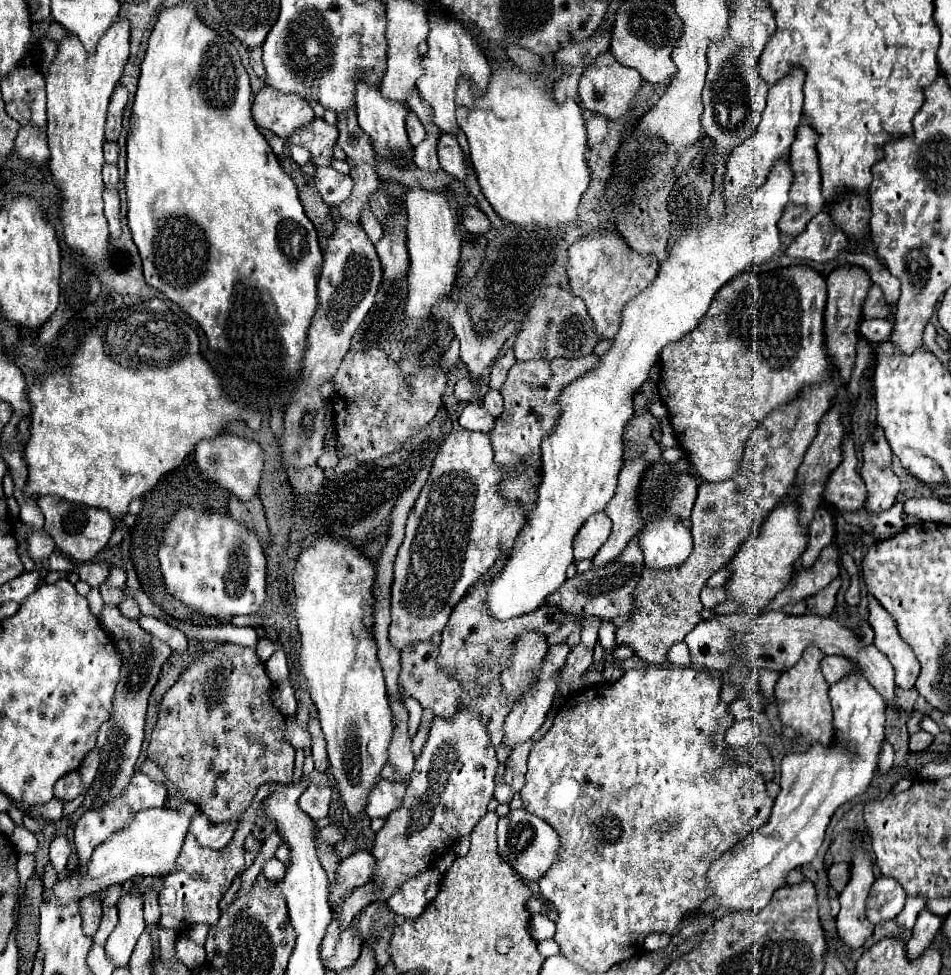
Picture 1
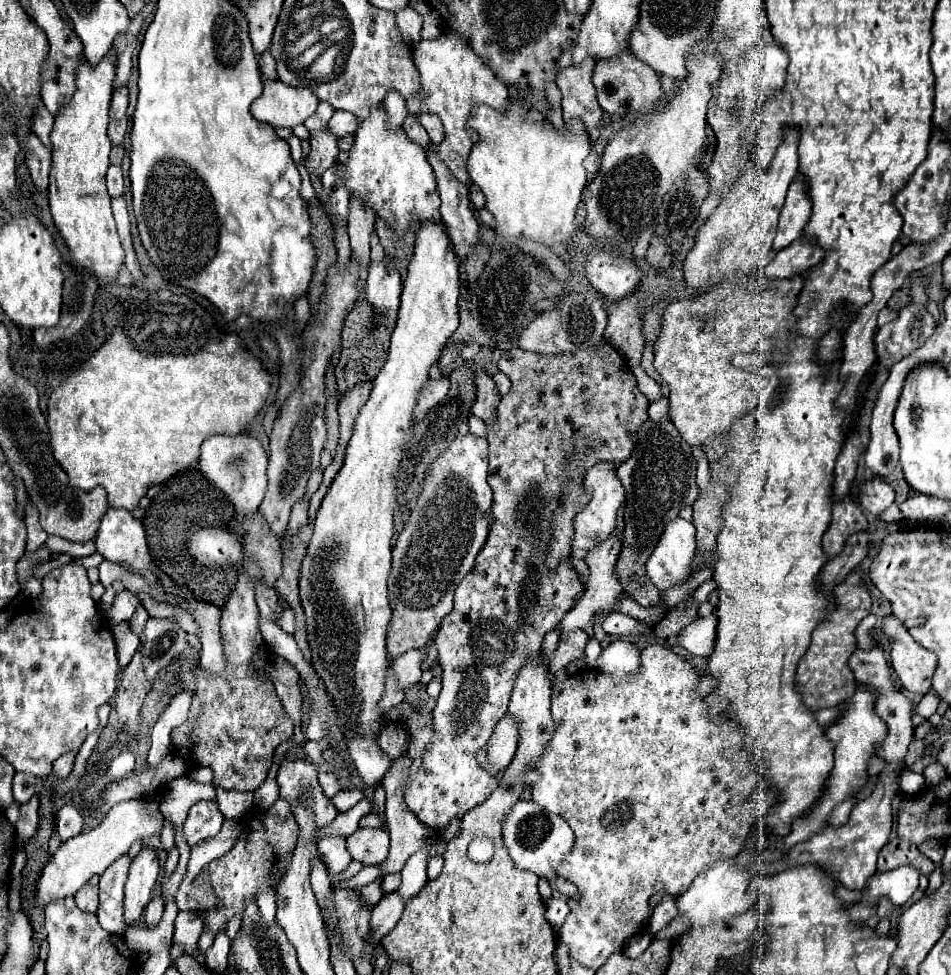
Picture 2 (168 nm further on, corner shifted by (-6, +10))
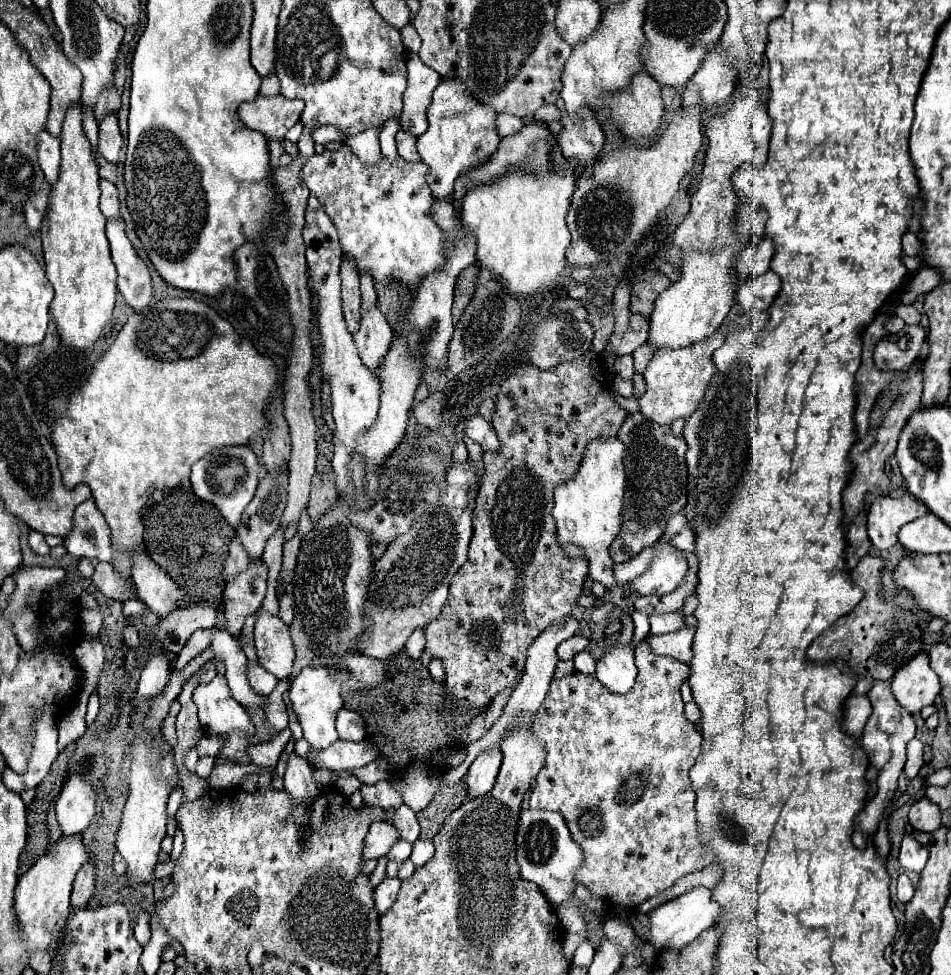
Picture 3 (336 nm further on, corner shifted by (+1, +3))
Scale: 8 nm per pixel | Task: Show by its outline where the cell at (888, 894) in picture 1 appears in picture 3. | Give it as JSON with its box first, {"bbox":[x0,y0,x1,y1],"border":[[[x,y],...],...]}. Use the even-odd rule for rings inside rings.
{"bbox":[898,874,914,904],"border":[[[900,874],[900,878],[898,878],[898,900],[902,904],[906,904],[912,896],[914,896],[914,886],[912,886],[910,878],[906,874]]]}

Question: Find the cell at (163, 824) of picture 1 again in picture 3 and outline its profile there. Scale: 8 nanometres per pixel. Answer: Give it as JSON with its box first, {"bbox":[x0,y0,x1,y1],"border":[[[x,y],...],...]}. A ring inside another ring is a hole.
{"bbox":[12,836,92,954],"border":[[[70,836],[70,838],[62,838],[56,850],[40,856],[36,864],[24,876],[20,876],[14,888],[12,906],[18,918],[20,930],[26,934],[28,954],[34,954],[36,950],[46,950],[50,954],[54,952],[58,944],[56,934],[64,928],[66,918],[70,914],[70,892],[72,892],[74,876],[86,860],[92,860],[92,856],[84,848],[82,840]]]}

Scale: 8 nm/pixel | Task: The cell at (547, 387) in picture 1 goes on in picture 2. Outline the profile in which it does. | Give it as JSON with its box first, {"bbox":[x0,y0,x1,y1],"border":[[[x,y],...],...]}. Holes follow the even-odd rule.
{"bbox":[405,341,649,831],"border":[[[599,341],[597,345],[589,347],[589,349],[583,349],[583,351],[577,351],[577,353],[565,353],[565,355],[539,355],[539,353],[529,353],[525,349],[511,349],[507,351],[501,359],[499,359],[499,369],[511,379],[511,389],[507,395],[501,397],[501,403],[497,407],[497,415],[491,423],[487,423],[487,441],[489,441],[489,485],[493,489],[493,517],[495,517],[495,523],[491,527],[491,533],[489,533],[489,539],[485,543],[485,547],[481,549],[481,553],[477,555],[477,561],[475,561],[475,567],[473,571],[461,581],[461,585],[455,589],[455,607],[453,611],[445,617],[445,621],[439,625],[439,631],[437,631],[437,637],[435,637],[435,645],[437,645],[437,651],[439,651],[439,663],[443,667],[443,689],[441,689],[441,695],[437,699],[437,705],[433,709],[433,731],[437,733],[437,739],[431,743],[431,747],[425,751],[423,755],[423,763],[421,767],[417,769],[417,773],[411,775],[409,779],[409,785],[405,789],[405,805],[409,807],[409,811],[413,811],[417,815],[417,819],[427,825],[427,829],[433,829],[433,831],[441,831],[445,829],[453,817],[463,817],[469,809],[481,805],[481,801],[487,801],[489,799],[489,793],[493,793],[493,789],[497,789],[499,781],[495,777],[491,777],[487,771],[483,771],[483,767],[477,763],[475,755],[477,751],[485,749],[491,733],[493,733],[493,727],[497,725],[497,721],[507,713],[507,705],[509,705],[509,697],[511,697],[511,689],[513,689],[513,683],[515,683],[515,677],[517,677],[517,671],[521,669],[521,665],[527,661],[527,657],[539,653],[541,649],[541,641],[545,637],[547,631],[555,629],[557,627],[557,621],[561,621],[561,617],[565,617],[565,613],[575,605],[575,599],[577,595],[583,591],[583,585],[577,577],[577,573],[573,571],[573,567],[569,565],[569,559],[567,561],[561,561],[559,569],[557,571],[549,571],[545,567],[545,555],[549,553],[549,541],[551,541],[551,515],[553,511],[559,507],[559,491],[561,487],[565,485],[565,481],[569,481],[569,475],[575,471],[573,463],[569,459],[565,459],[565,455],[561,453],[563,445],[565,443],[579,443],[579,445],[585,445],[585,447],[591,447],[591,453],[589,457],[585,459],[587,465],[591,467],[593,463],[597,461],[613,461],[613,463],[621,463],[621,461],[627,461],[629,459],[629,453],[633,453],[633,445],[637,443],[637,429],[649,419],[647,411],[649,411],[649,401],[647,397],[639,391],[637,387],[637,381],[633,377],[630,368],[619,355],[617,349],[613,349],[613,345],[609,345],[607,341]]]}

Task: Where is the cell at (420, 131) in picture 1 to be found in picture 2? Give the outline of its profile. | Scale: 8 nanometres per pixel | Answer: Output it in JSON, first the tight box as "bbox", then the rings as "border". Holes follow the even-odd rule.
{"bbox":[403,115,431,147],"border":[[[407,115],[407,119],[403,121],[403,129],[405,129],[407,137],[409,137],[411,141],[415,141],[417,145],[427,147],[427,145],[431,143],[431,141],[429,141],[429,135],[427,135],[427,131],[425,131],[425,127],[417,121],[417,115]]]}

